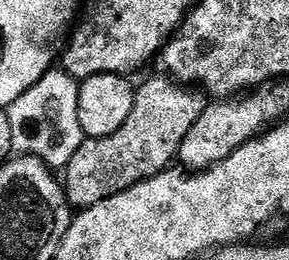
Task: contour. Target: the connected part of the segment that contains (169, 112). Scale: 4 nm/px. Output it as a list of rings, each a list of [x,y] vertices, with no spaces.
[[[165,76],[150,77],[135,88],[132,115],[124,119],[120,131],[83,140],[76,155],[72,155],[64,170],[64,188],[75,210],[81,211],[112,195],[120,195],[120,191],[171,168],[170,160],[173,162],[177,158],[184,135],[188,135],[192,123],[200,119],[208,97],[201,88]]]

